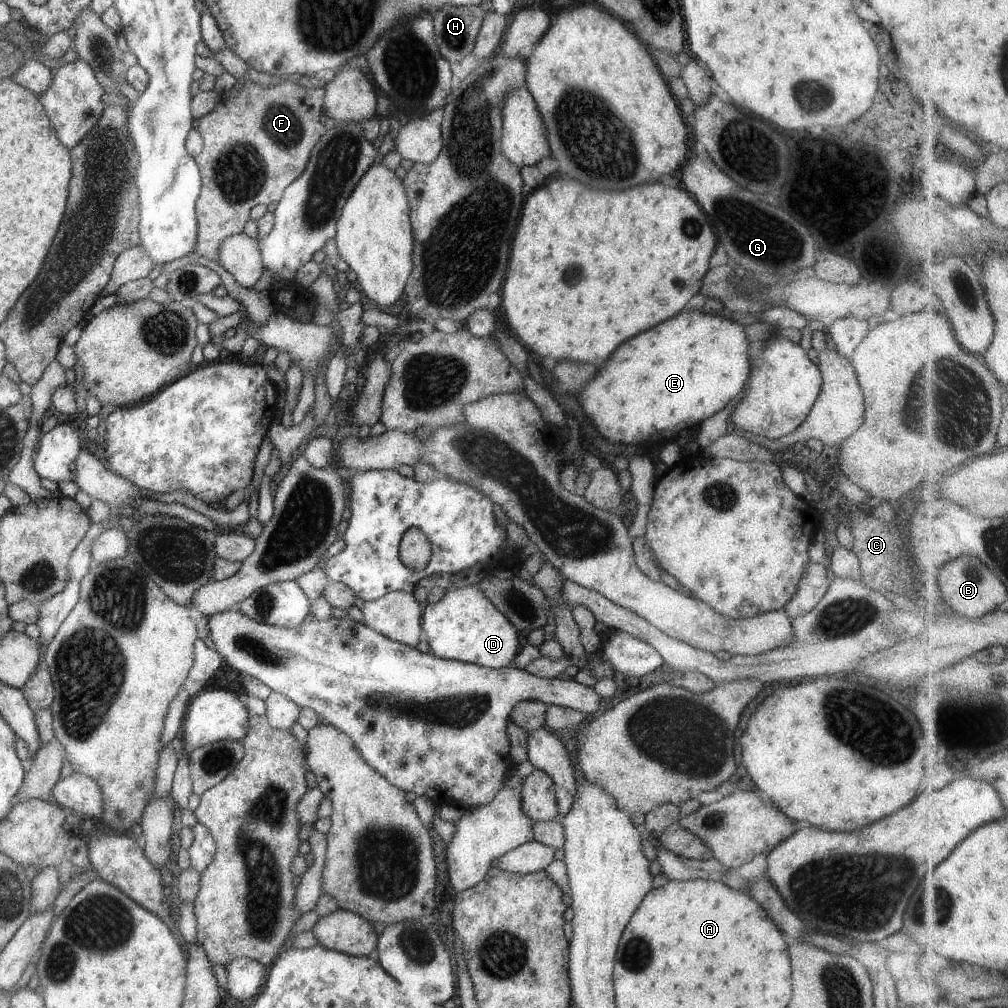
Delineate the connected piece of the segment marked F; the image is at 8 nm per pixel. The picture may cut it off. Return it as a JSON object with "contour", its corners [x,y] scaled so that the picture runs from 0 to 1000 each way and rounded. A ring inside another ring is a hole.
{"contour":[[[243,77],[233,95],[222,93],[209,111],[190,118],[190,127],[200,137],[199,151],[192,157],[199,174],[199,187],[192,202],[195,230],[190,250],[205,256],[207,260],[216,260],[217,242],[225,234],[241,228],[243,220],[247,218],[247,208],[254,202],[275,200],[283,186],[301,171],[309,148],[323,130],[320,123],[320,94],[321,86],[299,86],[288,77],[267,87]]]}

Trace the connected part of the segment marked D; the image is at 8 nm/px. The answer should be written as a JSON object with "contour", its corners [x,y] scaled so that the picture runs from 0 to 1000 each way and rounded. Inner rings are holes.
{"contour":[[[471,580],[442,585],[441,589],[431,598],[420,599],[418,625],[424,631],[423,636],[430,651],[449,654],[460,658],[472,659],[488,664],[501,663],[509,656],[515,644],[513,625],[492,603],[473,585]]]}

